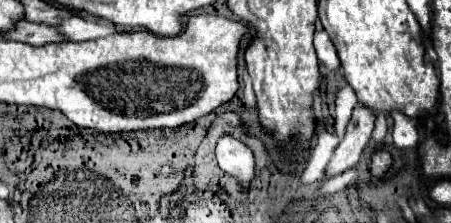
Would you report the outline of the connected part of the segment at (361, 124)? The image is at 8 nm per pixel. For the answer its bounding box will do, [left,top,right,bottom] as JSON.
[326,106,376,178]

